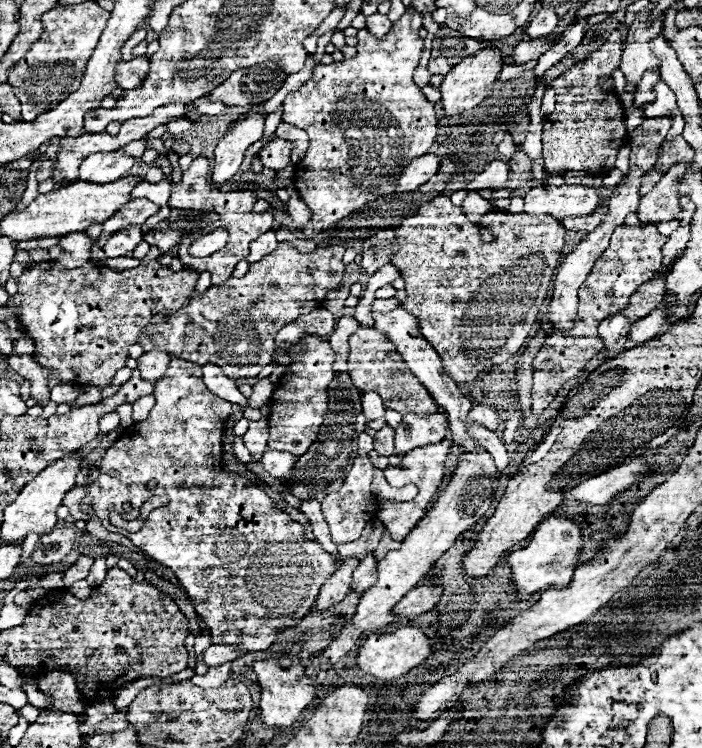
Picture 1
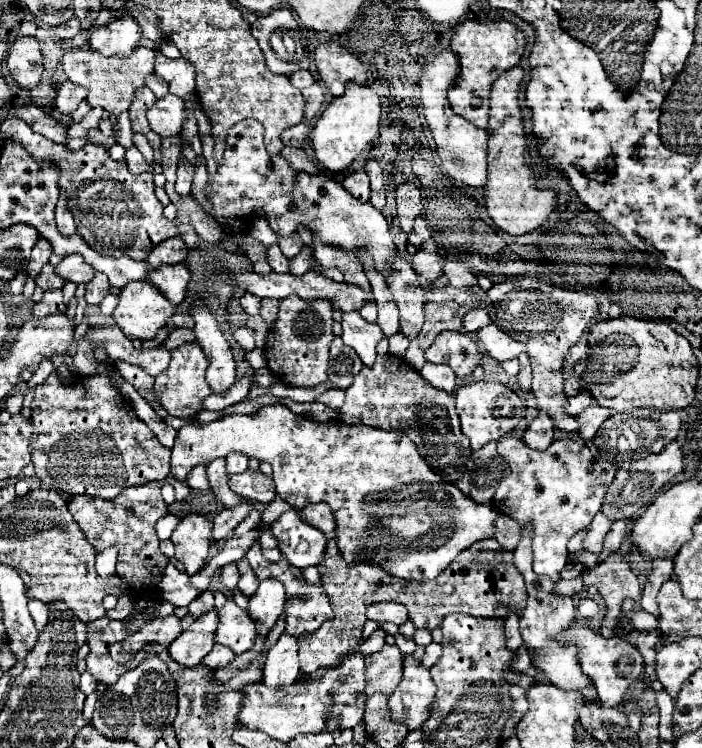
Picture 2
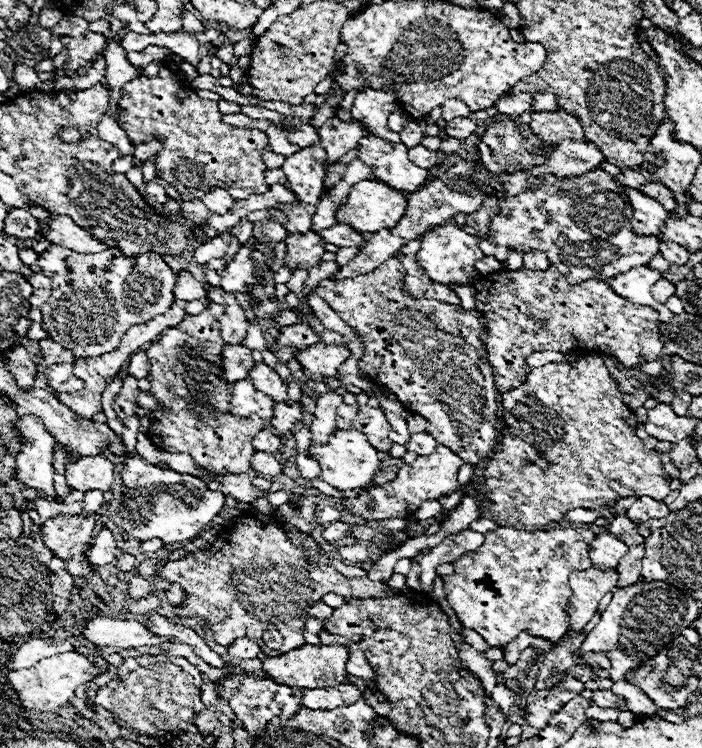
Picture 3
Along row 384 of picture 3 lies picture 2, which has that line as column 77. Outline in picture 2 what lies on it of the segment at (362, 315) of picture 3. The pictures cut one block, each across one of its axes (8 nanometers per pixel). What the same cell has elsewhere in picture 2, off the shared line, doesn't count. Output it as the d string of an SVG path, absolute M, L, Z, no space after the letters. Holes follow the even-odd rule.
M50 374L44 384L34 388L32 424L36 476L44 486L70 496L88 494L108 500L128 486L164 480L170 474L170 450L138 420L108 376L76 378L74 384L64 386L56 374Z

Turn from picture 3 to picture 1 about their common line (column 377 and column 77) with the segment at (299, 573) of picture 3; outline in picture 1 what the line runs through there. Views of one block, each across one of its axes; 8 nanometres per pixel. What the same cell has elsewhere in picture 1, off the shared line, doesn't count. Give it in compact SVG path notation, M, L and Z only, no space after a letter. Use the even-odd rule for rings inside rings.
M80 580L80 582L74 582L70 588L68 588L68 592L70 594L74 594L76 598L88 598L90 596L90 592L92 592L92 586L88 586L84 580Z

